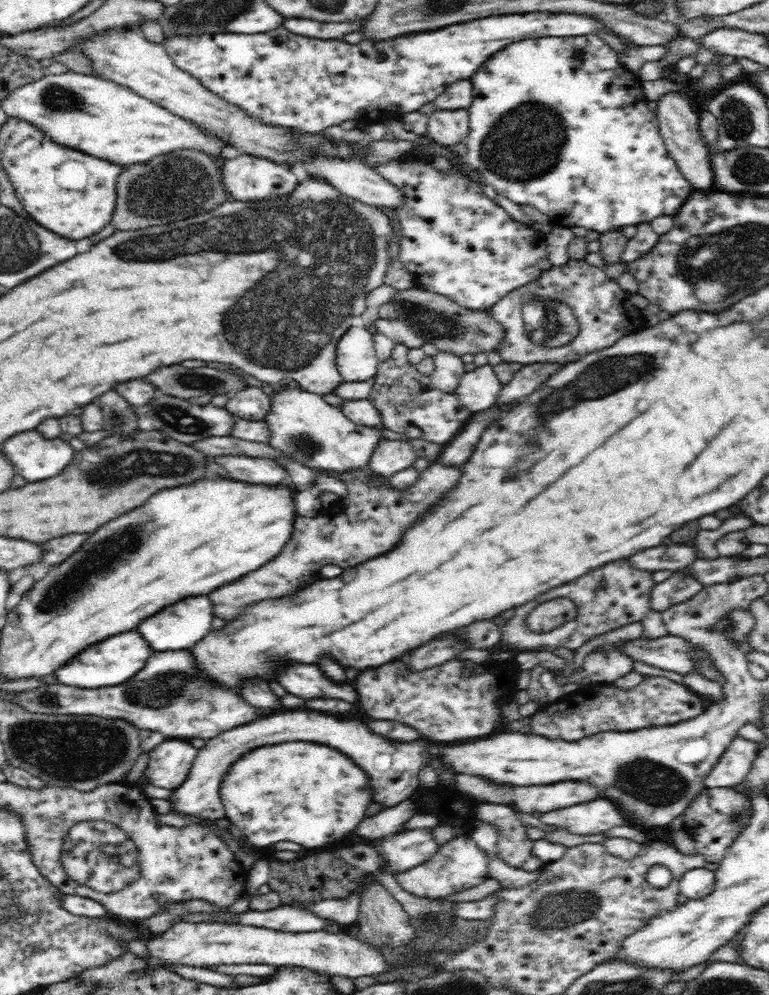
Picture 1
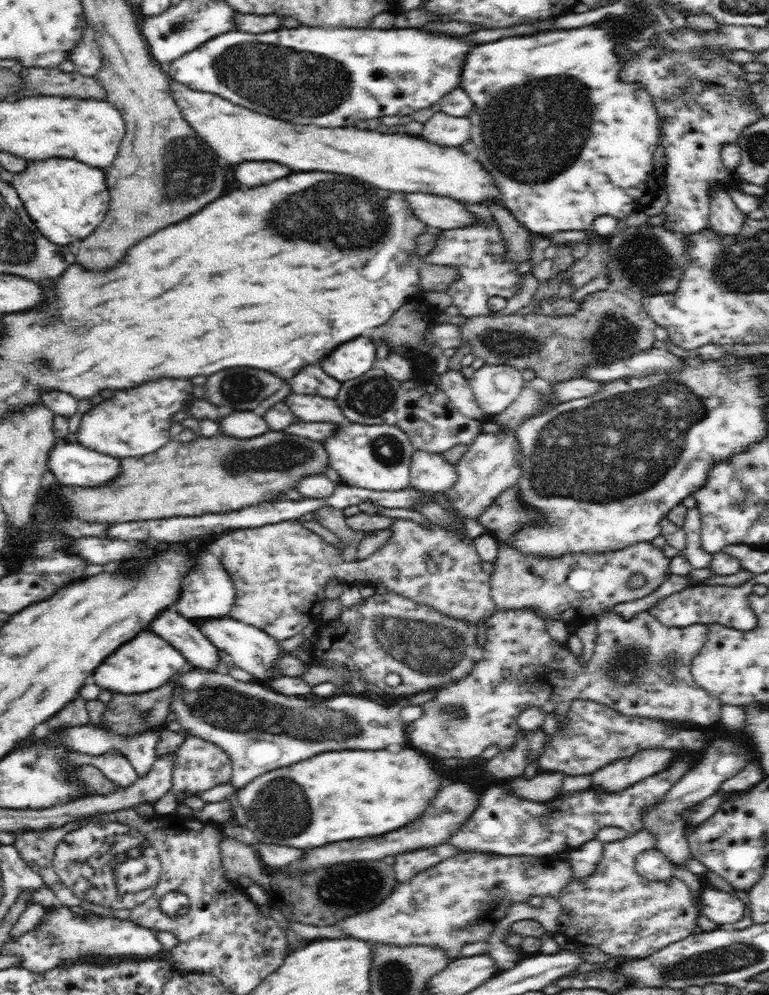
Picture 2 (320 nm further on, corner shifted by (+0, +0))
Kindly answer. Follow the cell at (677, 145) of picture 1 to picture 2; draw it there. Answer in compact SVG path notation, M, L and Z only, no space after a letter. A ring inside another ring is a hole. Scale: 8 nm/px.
M721 184L714 188L710 205L709 226L720 237L740 235L747 215L728 195L728 184Z

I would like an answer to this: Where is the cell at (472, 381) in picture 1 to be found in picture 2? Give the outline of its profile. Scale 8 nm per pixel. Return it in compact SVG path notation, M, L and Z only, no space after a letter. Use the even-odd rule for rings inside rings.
M488 364L475 370L468 384L476 403L486 415L500 414L507 410L527 385L522 371L517 368Z

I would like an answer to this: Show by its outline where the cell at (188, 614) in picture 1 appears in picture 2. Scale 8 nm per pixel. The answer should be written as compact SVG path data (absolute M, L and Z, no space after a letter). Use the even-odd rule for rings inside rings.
M204 550L194 558L194 566L186 572L181 584L181 595L173 607L182 616L187 619L191 618L193 622L202 620L202 618L228 616L230 609L234 606L236 591L231 576L228 574L221 558L210 550Z

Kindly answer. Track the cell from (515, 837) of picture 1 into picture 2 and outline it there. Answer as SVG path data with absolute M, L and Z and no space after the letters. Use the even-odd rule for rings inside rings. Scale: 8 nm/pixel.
M478 852L458 853L400 883L380 906L349 916L338 926L348 936L372 944L436 947L442 949L451 962L462 957L460 952L466 944L487 942L509 907L528 903L534 896L553 897L560 902L566 886L574 880L573 872L570 862L555 856L505 857Z

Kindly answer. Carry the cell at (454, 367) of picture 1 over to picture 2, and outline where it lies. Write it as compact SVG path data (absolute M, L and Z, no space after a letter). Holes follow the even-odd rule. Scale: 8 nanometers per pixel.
M447 370L442 376L442 391L448 395L448 399L454 404L454 407L472 420L481 421L486 414L476 403L476 398L471 392L468 379L462 375L461 371Z

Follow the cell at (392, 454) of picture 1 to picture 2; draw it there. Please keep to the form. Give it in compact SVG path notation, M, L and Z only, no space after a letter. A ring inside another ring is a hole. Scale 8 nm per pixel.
M416 450L410 466L411 486L428 493L441 492L445 493L450 490L459 479L456 473L456 466L446 461L440 453L429 453L426 451Z

